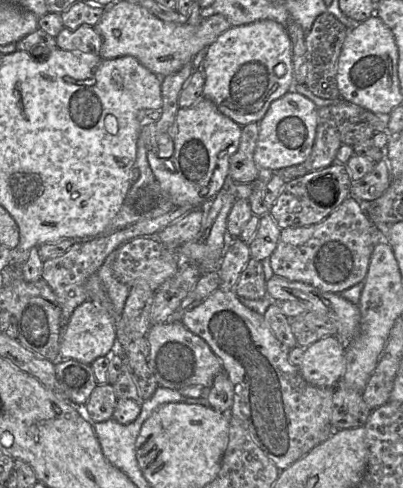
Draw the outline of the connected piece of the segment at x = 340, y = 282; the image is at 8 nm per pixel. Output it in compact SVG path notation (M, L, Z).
M349 196L320 223L281 229L277 247L269 258L270 264L275 276L303 282L322 292L340 294L365 281L373 249L379 239L363 204Z

